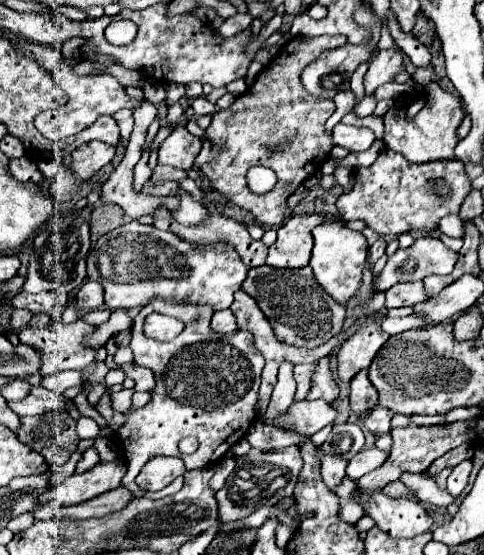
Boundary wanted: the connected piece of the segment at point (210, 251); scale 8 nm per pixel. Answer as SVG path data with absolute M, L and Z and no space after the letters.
M135 220L103 234L87 256L87 278L99 280L99 284L105 288L105 304L109 310L141 310L155 298L177 304L207 304L213 310L225 310L231 306L233 292L241 288L247 272L249 268L227 242L195 246L193 242L187 242L173 232L165 232L149 224L139 224Z

